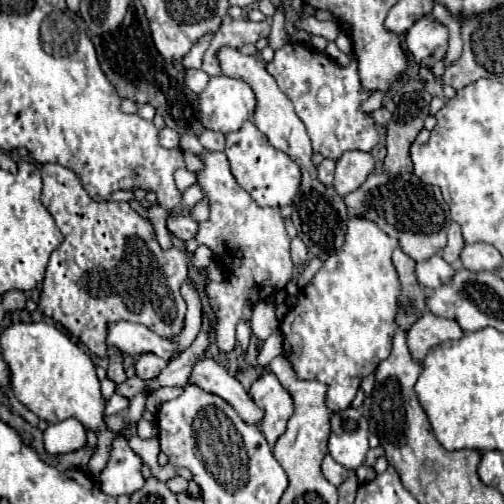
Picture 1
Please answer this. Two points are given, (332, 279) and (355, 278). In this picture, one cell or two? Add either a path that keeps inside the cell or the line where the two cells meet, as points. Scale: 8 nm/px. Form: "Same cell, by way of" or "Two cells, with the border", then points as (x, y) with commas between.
Same cell, by way of (345, 284)

